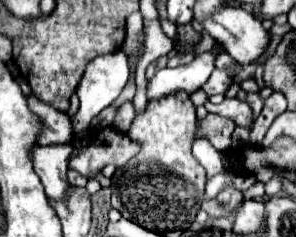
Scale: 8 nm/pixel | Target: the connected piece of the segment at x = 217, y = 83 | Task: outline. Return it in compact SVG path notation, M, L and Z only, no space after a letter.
M214 70L210 80L204 82L202 90L208 94L208 96L214 96L214 94L224 94L226 88L232 84L232 78L224 72L224 70Z

